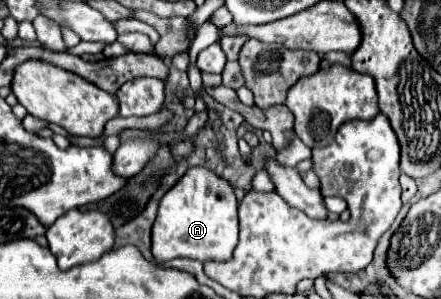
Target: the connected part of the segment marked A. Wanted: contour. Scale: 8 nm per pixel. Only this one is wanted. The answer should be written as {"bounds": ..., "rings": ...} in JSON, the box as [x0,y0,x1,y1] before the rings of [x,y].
{"bounds":[153,166,239,262],"rings":[[[195,166],[189,168],[187,174],[163,196],[157,220],[153,224],[153,256],[155,260],[167,262],[173,258],[191,258],[199,262],[223,262],[231,258],[231,252],[237,244],[237,232],[239,232],[239,216],[237,216],[237,198],[229,182],[221,180],[215,172]]]}

